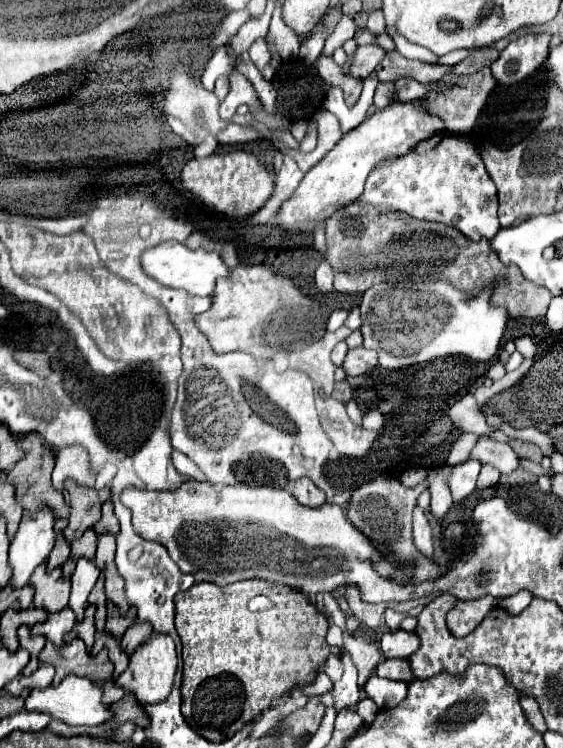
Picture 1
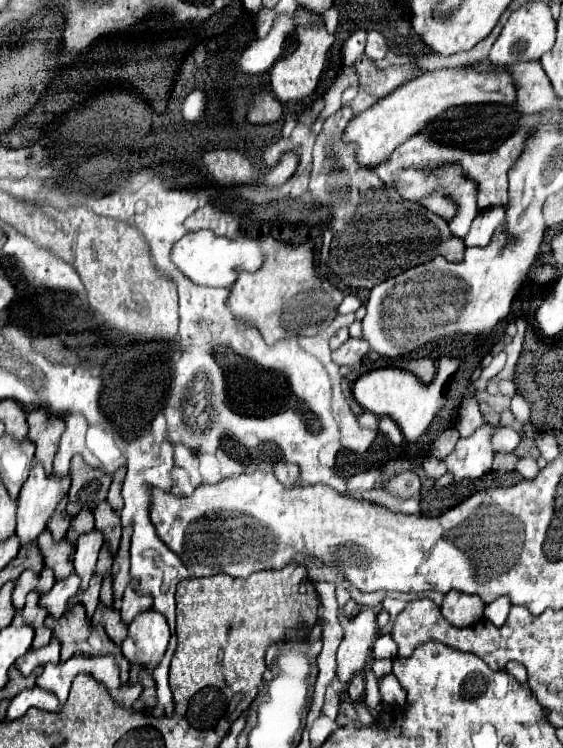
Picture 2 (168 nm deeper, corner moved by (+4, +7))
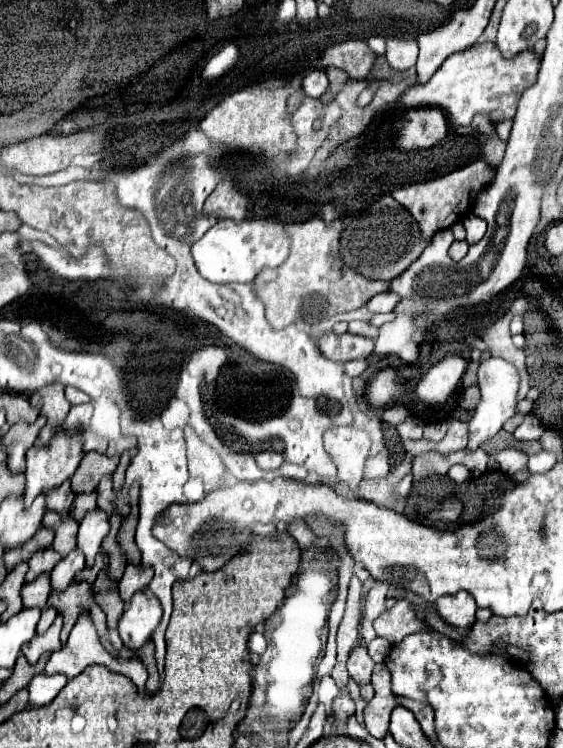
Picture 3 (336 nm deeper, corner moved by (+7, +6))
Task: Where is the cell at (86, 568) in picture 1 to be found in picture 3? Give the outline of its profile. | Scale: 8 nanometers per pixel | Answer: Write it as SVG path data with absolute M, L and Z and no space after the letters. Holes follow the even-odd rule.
M97 509L87 513L85 519L79 523L77 547L85 553L85 565L87 567L93 565L93 559L99 553L107 531L109 531L109 517Z

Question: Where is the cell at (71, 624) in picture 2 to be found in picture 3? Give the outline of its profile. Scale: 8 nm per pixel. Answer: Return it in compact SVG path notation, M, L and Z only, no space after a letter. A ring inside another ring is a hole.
M87 583L81 585L69 585L61 593L51 593L49 595L49 607L55 607L57 613L63 617L63 631L61 631L61 641L67 639L69 631L77 623L77 617L85 611L91 615L95 627L107 637L107 625L105 625L105 613L93 599L93 591Z

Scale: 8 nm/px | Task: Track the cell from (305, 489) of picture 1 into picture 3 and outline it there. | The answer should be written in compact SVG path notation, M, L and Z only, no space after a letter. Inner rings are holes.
M263 451L263 453L257 453L255 455L255 461L261 469L267 469L267 471L275 471L281 467L283 463L283 455L281 453L275 453L275 451Z

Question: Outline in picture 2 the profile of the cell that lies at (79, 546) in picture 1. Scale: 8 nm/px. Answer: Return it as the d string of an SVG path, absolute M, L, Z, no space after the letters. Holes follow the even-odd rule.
M82 510L72 518L72 526L70 526L78 536L92 530L94 528L94 514L90 510Z

